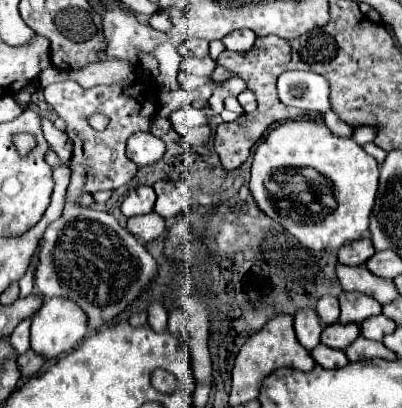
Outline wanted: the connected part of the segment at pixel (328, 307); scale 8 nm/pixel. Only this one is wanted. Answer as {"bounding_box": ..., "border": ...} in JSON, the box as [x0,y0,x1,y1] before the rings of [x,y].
{"bounding_box":[316,296,340,326],"border":[[[326,296],[326,298],[320,298],[318,304],[316,304],[316,312],[322,320],[324,326],[330,326],[334,322],[338,322],[338,316],[340,316],[340,308],[338,308],[338,298],[332,298],[332,296]]]}

